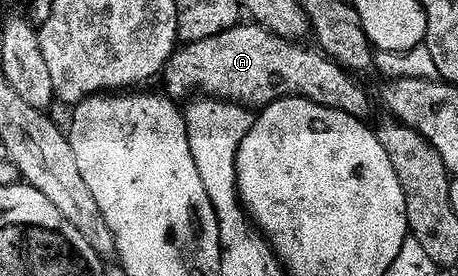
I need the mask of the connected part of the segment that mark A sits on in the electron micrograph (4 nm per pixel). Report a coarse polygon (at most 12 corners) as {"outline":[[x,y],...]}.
{"outline":[[245,21],[178,46],[164,90],[365,117],[360,78]]}

